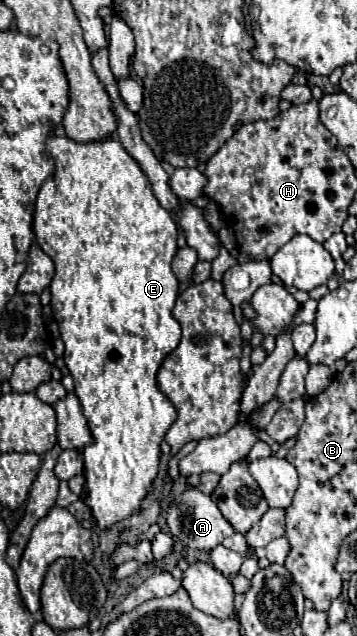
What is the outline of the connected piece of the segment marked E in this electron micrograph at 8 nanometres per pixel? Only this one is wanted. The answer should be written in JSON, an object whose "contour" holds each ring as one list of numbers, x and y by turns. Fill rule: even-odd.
{"contour":[[51,136,47,140,47,152,55,158,55,174,53,174,53,180,45,182,37,194,35,216,33,216,33,234,35,234,35,240,41,246,41,250,47,256,51,256,51,260,55,262,55,276,49,286,51,288,51,310,59,324,61,340,65,344,63,360,73,376,75,394,81,402,83,416,87,418,87,426,93,436,93,442,81,450,83,466,85,466,85,492,87,492,83,502,87,504,87,508,91,508,91,514,93,514,99,530,107,530,109,526,141,512,141,502,151,492,153,480,159,474,159,456,161,456,159,446,161,446,169,426,177,420,175,406,169,402,169,398,157,386,157,370,159,370,161,362,165,360,165,356,169,356,177,348,177,342,181,342,181,326,173,318,173,306,175,306,175,300,179,294,179,284,171,270,171,260,177,252,177,224,173,222,173,216,165,208,159,206,159,202,155,200,155,196,151,192,151,184,149,184,147,176,141,172,139,164,125,152,125,148,121,146,121,142,117,138,107,138,107,140,91,142,91,144,79,144,67,136,63,136,63,138]]}

